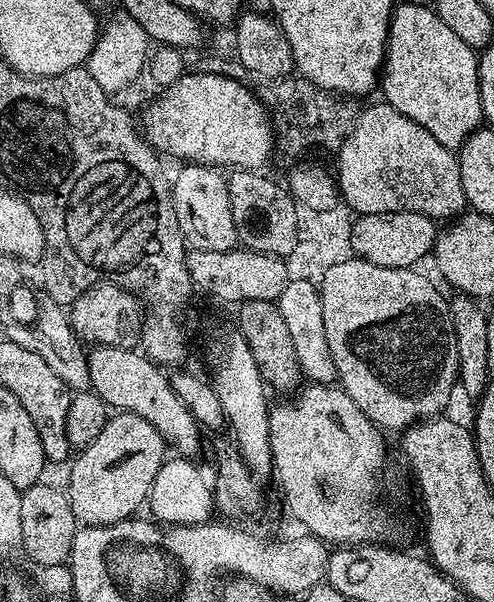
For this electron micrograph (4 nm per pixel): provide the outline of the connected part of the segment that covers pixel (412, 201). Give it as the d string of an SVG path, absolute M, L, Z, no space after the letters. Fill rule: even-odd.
M379 100L376 106L367 106L358 111L355 125L343 146L337 151L339 174L337 170L337 193L348 211L356 215L392 214L393 212L417 212L436 220L451 220L468 209L465 188L461 188L461 172L458 157L445 144L425 132L409 116L397 112L386 100Z

